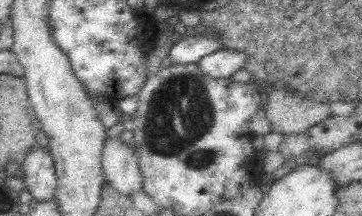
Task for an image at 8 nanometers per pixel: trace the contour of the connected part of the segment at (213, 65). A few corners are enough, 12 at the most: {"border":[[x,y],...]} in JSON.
{"border":[[218,50],[198,59],[198,72],[229,78],[246,63],[246,54]]}

